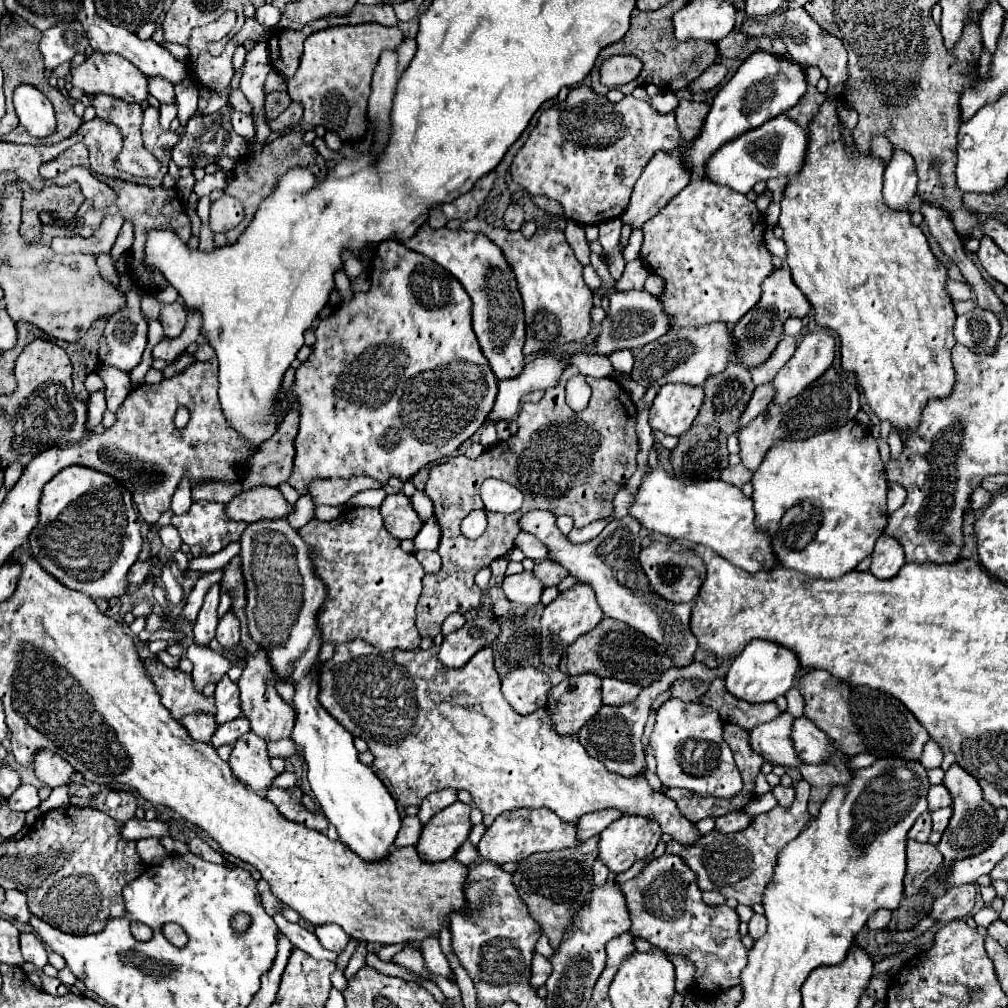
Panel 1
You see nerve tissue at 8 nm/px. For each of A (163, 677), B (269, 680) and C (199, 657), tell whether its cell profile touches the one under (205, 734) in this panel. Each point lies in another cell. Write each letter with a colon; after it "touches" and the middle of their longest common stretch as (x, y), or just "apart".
A: touches (196, 713)
B: apart
C: apart

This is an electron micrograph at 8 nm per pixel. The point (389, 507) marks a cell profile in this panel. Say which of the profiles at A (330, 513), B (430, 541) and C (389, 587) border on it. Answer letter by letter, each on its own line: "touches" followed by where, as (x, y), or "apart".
A: apart
B: touches (418, 531)
C: touches (386, 528)

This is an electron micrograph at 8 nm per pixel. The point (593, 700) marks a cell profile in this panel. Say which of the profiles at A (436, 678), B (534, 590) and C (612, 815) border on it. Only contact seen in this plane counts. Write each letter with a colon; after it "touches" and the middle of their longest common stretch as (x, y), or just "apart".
A: touches (552, 725)
B: apart
C: apart

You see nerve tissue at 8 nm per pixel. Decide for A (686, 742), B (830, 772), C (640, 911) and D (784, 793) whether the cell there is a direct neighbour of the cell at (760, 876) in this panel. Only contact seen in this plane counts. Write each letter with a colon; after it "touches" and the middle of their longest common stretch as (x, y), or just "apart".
A: apart
B: touches (808, 797)
C: touches (689, 867)
D: touches (792, 801)

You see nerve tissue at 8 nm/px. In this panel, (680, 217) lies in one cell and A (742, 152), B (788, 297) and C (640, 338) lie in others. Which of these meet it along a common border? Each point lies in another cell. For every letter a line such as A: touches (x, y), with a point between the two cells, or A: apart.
A: touches (724, 185)
B: touches (758, 299)
C: touches (665, 310)

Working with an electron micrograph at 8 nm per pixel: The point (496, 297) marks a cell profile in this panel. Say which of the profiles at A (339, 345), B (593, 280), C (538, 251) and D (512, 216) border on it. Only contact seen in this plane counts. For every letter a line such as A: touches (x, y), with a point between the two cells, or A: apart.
A: touches (440, 266)
B: apart
C: touches (514, 278)
D: apart

